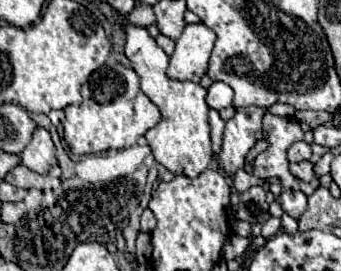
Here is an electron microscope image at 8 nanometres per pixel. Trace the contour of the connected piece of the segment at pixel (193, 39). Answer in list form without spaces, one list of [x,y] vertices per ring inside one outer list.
[[[187,24],[179,40],[175,42],[175,52],[169,58],[167,76],[171,80],[199,82],[207,74],[209,56],[215,44],[215,32],[205,24]]]

